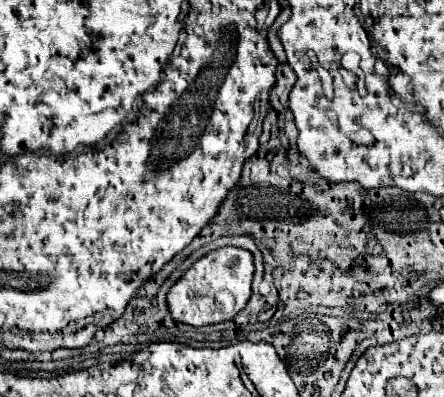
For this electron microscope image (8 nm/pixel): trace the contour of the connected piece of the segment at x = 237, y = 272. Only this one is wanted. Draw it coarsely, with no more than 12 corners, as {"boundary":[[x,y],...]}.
{"boundary":[[223,246],[169,290],[175,320],[231,320],[251,298],[253,254]]}

